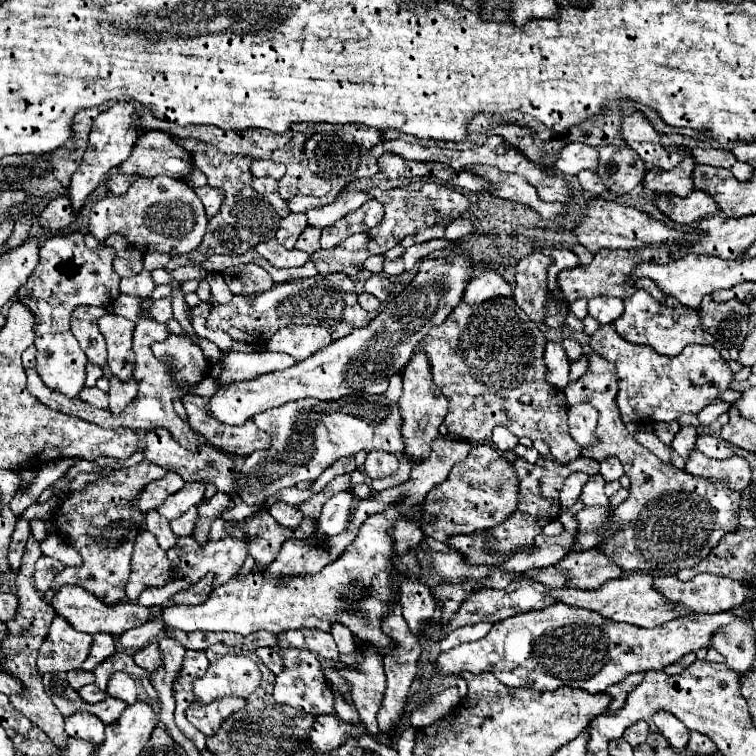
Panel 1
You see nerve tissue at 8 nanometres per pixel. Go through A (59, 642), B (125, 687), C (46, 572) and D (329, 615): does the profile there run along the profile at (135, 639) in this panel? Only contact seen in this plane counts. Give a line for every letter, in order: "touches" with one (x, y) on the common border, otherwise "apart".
A: apart
B: apart
C: apart
D: touches (162, 617)

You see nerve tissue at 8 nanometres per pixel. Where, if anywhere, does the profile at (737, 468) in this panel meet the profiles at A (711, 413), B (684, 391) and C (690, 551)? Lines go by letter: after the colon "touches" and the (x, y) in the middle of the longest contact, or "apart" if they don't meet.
A: apart
B: apart
C: touches (710, 480)

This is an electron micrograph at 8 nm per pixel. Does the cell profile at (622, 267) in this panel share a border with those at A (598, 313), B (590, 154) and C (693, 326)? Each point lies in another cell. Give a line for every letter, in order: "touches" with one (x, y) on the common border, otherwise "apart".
A: touches (606, 296)
B: apart
C: touches (648, 294)

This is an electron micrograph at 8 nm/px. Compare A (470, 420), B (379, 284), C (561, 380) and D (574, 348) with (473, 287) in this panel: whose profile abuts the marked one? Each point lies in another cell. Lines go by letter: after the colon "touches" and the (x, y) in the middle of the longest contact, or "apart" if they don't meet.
A: touches (485, 300)
B: apart
C: apart
D: apart

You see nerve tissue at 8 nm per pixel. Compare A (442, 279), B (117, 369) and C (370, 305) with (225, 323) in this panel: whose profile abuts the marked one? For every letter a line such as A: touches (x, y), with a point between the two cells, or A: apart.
A: touches (352, 331)
B: apart
C: touches (360, 305)

